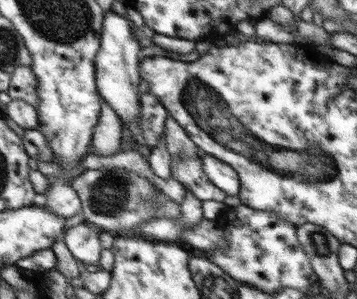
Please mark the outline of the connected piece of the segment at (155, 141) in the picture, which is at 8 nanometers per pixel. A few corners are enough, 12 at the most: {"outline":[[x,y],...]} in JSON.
{"outline":[[143,93],[141,126],[147,147],[160,145],[169,109],[154,93]]}

